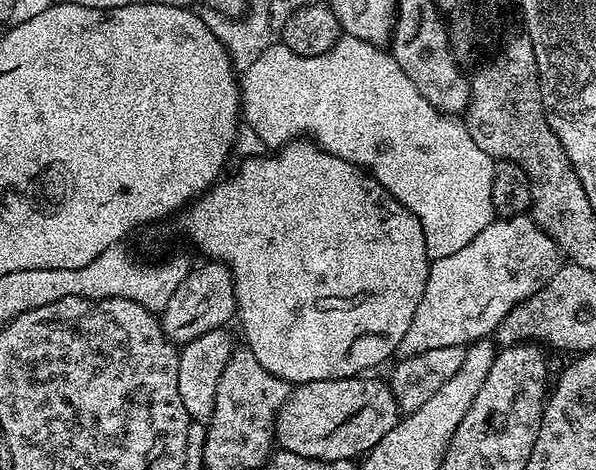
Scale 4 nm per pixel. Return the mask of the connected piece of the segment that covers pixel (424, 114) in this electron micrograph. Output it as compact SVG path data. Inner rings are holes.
M345 34L341 35L339 42L330 50L326 50L326 54L318 54L317 56L299 56L291 52L282 42L272 42L269 43L266 50L262 50L261 56L249 68L243 69L242 75L239 77L239 82L240 111L242 113L243 123L248 125L251 130L254 130L258 134L258 137L262 138L268 150L279 150L285 144L292 143L293 140L307 138L309 141L314 142L320 151L334 154L346 162L357 164L365 172L371 172L372 177L397 202L402 206L406 206L410 210L410 214L414 214L420 219L422 234L426 238L426 250L432 260L447 258L449 254L455 254L457 250L462 250L462 246L474 242L474 238L478 238L478 234L482 234L482 230L486 230L486 226L492 224L496 216L494 198L492 197L492 191L494 190L494 166L496 165L496 161L492 159L490 154L486 154L486 150L482 150L474 143L474 138L470 138L468 128L465 126L463 119L446 112L438 111L434 106L430 106L430 102L426 102L426 98L422 98L422 94L418 94L414 82L410 82L410 78L406 78L402 66L398 66L398 62L392 56L391 51L371 44L368 41L363 41L362 38Z

